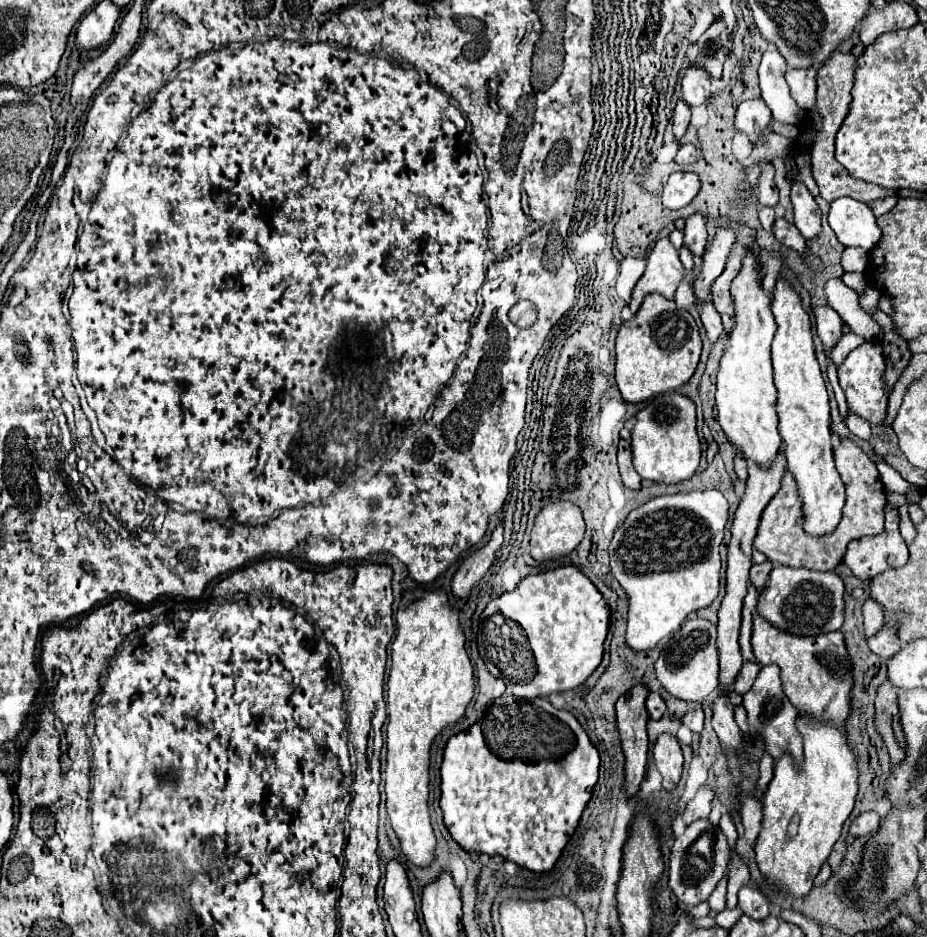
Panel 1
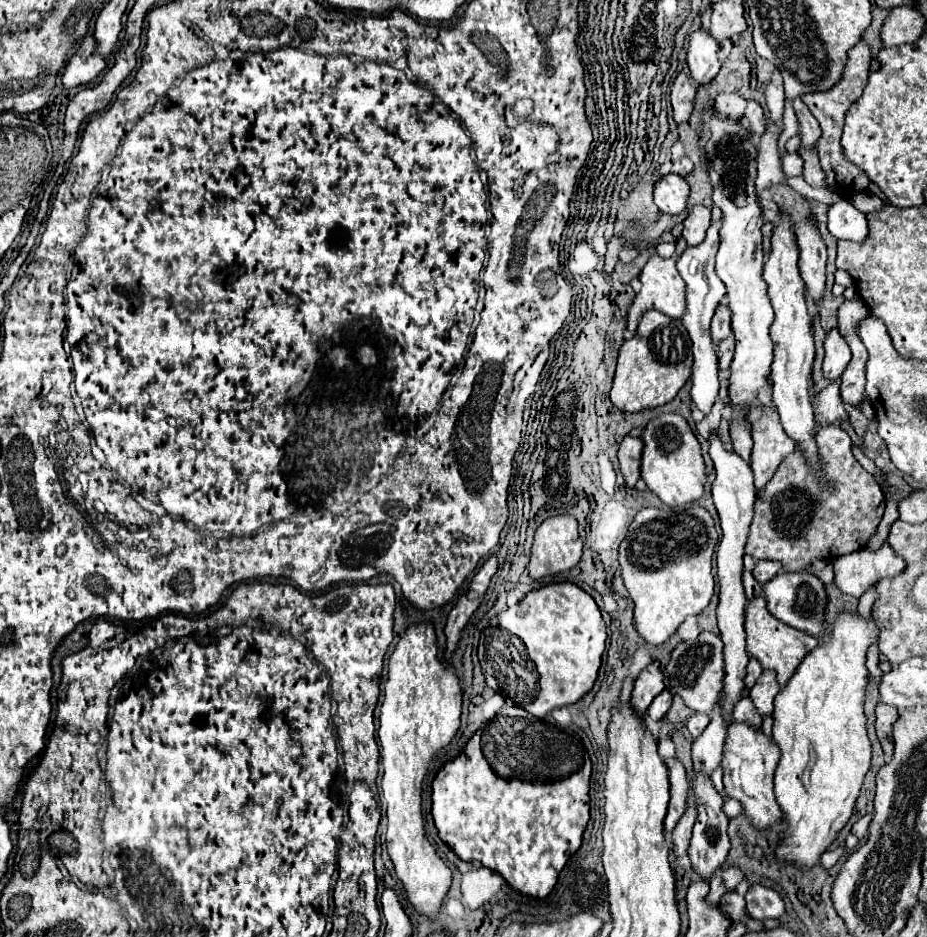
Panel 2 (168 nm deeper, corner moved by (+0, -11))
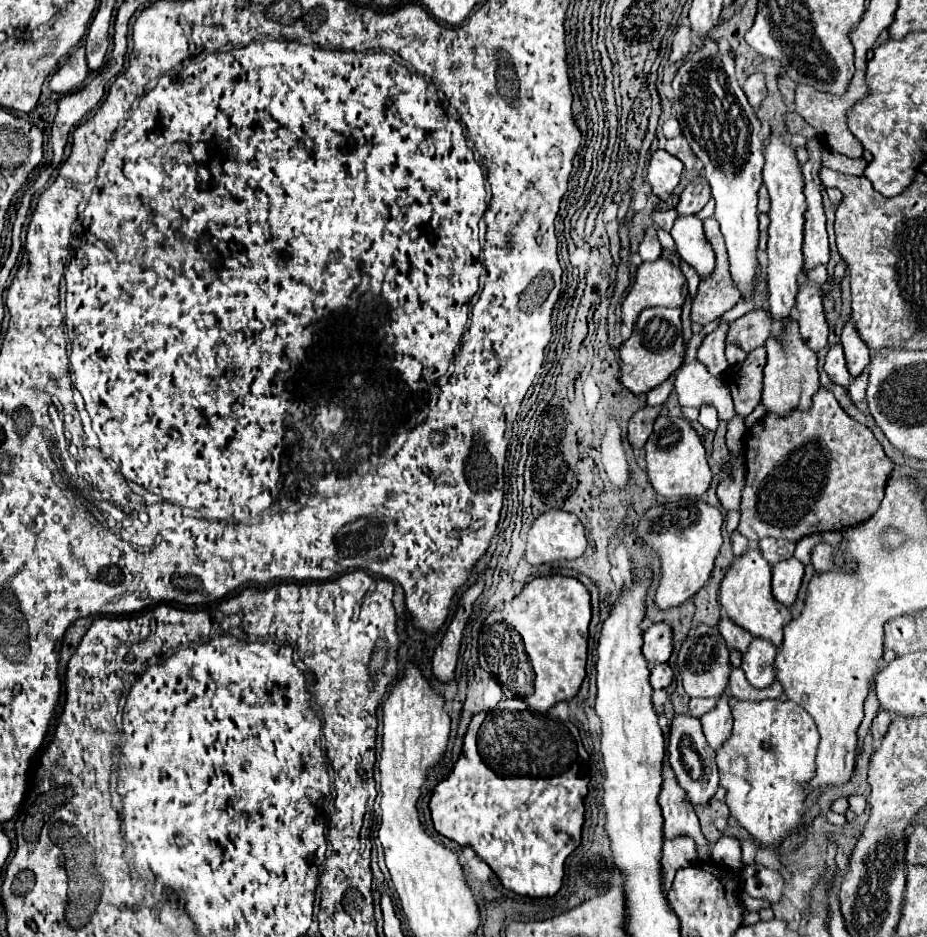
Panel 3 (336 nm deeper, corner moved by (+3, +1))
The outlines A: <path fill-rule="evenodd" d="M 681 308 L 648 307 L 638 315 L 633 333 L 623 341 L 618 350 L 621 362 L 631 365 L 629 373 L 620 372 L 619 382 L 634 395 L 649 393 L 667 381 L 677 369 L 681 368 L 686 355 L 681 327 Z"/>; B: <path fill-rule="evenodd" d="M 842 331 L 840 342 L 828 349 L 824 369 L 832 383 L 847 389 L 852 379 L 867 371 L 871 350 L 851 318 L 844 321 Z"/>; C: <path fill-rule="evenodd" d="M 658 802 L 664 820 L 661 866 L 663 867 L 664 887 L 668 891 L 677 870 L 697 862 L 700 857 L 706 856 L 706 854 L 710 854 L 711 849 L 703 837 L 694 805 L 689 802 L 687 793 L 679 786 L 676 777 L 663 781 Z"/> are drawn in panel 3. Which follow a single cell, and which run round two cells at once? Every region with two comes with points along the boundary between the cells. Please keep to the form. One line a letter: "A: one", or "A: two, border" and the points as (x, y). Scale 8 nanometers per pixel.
A: one
B: two, border (840, 342), (843, 349), (845, 366), (852, 378)
C: two, border (664, 840), (676, 837), (679, 834), (687, 834), (694, 839), (695, 853), (699, 857)

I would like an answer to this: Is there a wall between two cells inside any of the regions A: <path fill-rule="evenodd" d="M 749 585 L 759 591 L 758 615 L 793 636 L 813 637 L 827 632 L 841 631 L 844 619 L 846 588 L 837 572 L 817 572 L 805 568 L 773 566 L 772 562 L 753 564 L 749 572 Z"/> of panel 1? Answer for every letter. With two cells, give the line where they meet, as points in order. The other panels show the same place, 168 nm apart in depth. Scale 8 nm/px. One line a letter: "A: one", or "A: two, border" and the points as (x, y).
A: two, border (774, 566), (769, 571), (763, 589), (759, 591)

